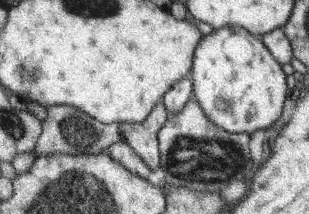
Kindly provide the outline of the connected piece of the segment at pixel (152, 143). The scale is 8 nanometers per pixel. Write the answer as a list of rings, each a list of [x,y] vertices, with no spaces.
[[[159,102],[141,124],[120,123],[122,140],[133,148],[151,170],[161,166],[158,134],[164,127],[168,114],[163,102]]]

